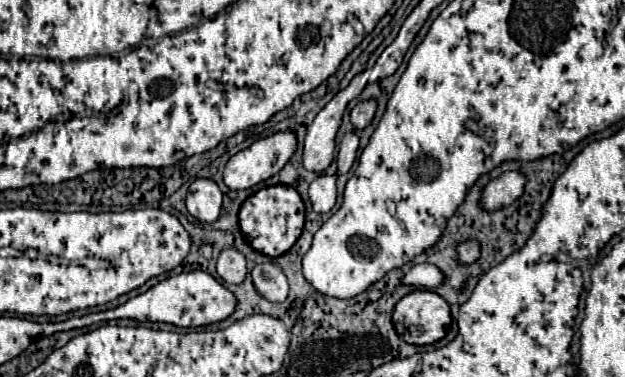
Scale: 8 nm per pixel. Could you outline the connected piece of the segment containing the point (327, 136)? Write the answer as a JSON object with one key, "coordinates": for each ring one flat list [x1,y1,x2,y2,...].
{"coordinates":[[345,88,339,90,333,100,315,116,311,128,305,136,303,150,303,166,311,172,321,174,329,168,335,156,335,134,341,126,343,112,347,104,361,92,361,88]]}

